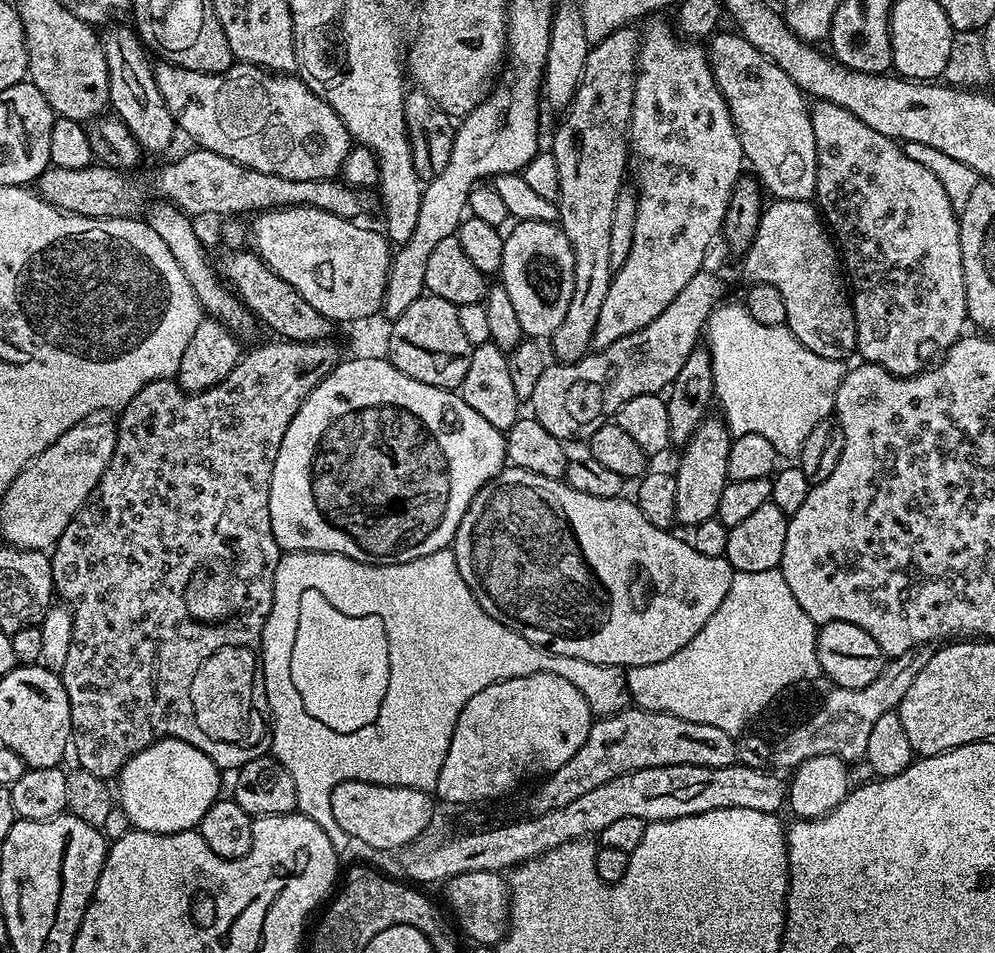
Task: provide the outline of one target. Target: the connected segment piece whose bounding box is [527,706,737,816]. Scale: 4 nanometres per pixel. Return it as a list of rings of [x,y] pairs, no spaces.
[[[629,706],[612,716],[599,717],[593,723],[586,742],[578,746],[578,754],[574,754],[566,766],[558,766],[558,770],[549,772],[539,781],[540,789],[529,798],[527,811],[541,816],[550,810],[558,810],[574,802],[574,798],[582,798],[582,794],[602,786],[602,782],[610,782],[610,778],[618,778],[634,770],[675,764],[728,767],[735,763],[736,740],[733,733],[718,730],[718,726],[686,722],[686,718],[674,718],[674,714]]]

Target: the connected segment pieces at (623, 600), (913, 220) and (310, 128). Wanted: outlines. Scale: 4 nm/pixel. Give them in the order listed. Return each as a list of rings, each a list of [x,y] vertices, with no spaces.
[[[511,466],[499,472],[470,502],[462,522],[458,526],[456,536],[451,542],[451,550],[456,559],[458,574],[462,574],[462,582],[470,586],[478,606],[490,614],[498,622],[502,622],[510,630],[520,633],[532,644],[559,656],[582,658],[595,664],[619,664],[625,669],[646,666],[654,662],[662,662],[670,658],[670,654],[678,654],[706,622],[710,622],[710,614],[722,606],[722,598],[726,598],[726,590],[730,590],[733,568],[724,555],[709,558],[706,554],[698,554],[694,546],[684,537],[675,536],[675,531],[654,526],[654,522],[646,519],[646,514],[631,499],[594,498],[594,494],[582,494],[582,490],[574,490],[564,480],[542,478],[538,474],[530,474],[530,470],[522,470]]]
[[[822,100],[811,105],[812,125],[814,126],[814,146],[816,147],[816,194],[815,203],[822,213],[823,222],[830,229],[834,243],[850,285],[851,306],[854,322],[857,324],[856,349],[859,359],[869,364],[882,366],[896,376],[915,376],[924,371],[961,336],[965,335],[964,324],[969,323],[966,306],[966,282],[962,274],[962,246],[960,245],[960,222],[958,212],[952,208],[943,184],[921,162],[908,158],[903,147],[878,130],[870,130],[862,118],[854,118],[850,110],[836,106],[834,102]]]
[[[167,62],[157,63],[154,71],[158,90],[177,129],[185,132],[193,145],[222,154],[222,158],[230,158],[250,170],[291,180],[331,180],[343,169],[344,159],[354,147],[338,114],[308,89],[299,75],[273,74],[267,68],[239,62],[232,63],[224,72],[195,72]]]

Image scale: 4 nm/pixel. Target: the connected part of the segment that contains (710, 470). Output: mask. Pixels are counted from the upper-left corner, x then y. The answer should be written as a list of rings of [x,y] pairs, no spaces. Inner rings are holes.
[[[705,418],[694,430],[687,444],[683,445],[680,461],[674,467],[676,485],[678,486],[676,498],[676,524],[694,526],[698,522],[706,522],[715,517],[718,502],[722,498],[722,490],[728,485],[728,455],[733,437],[730,435],[728,425],[723,419]]]

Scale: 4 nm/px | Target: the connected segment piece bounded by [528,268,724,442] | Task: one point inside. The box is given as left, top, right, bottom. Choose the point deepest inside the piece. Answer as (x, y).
(571, 400)

